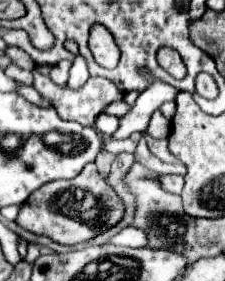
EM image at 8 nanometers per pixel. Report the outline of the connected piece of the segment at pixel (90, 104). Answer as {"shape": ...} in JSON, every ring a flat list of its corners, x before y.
{"shape":[[33,69,33,87,35,87,43,97,47,97,47,99,53,101,55,111,57,111,63,119,77,121,77,123,81,123,81,125,85,125,85,127,93,125,95,117,103,111,105,105,109,105,111,101,123,99,123,93,113,85,113,81,109,81,109,79,105,79,105,77,89,77,89,81,87,81,81,89,71,91,71,89,67,89,67,87,55,85,49,75,41,75,37,69]]}

